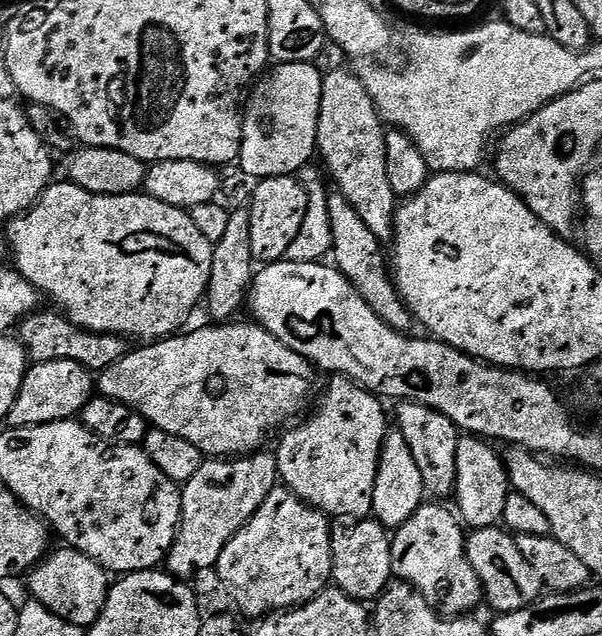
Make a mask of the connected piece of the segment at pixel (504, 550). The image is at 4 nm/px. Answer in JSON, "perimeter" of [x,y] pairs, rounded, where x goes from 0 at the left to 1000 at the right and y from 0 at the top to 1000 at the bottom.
{"perimeter":[[[821,825],[782,833],[774,847],[776,879],[779,887],[786,887],[786,899],[792,899],[792,912],[802,920],[807,951],[816,951],[829,965],[844,965],[895,945],[905,928],[904,918],[892,899],[885,899],[879,881],[865,874],[865,862],[859,862],[854,840]]]}

